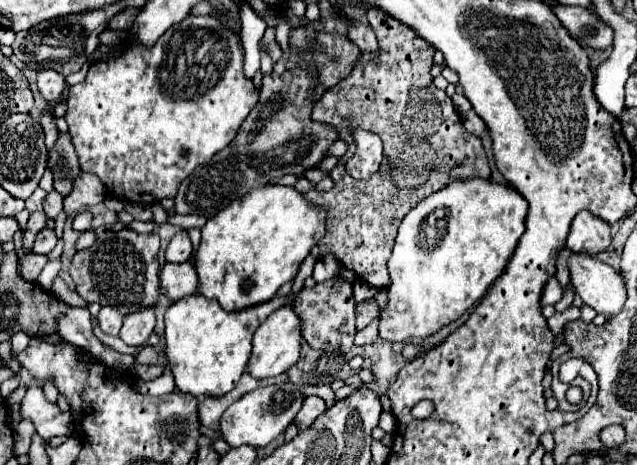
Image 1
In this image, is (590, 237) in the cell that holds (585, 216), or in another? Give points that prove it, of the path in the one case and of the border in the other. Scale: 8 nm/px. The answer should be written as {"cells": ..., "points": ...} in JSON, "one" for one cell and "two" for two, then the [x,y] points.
{"cells":"one","points":[[591,235]]}

